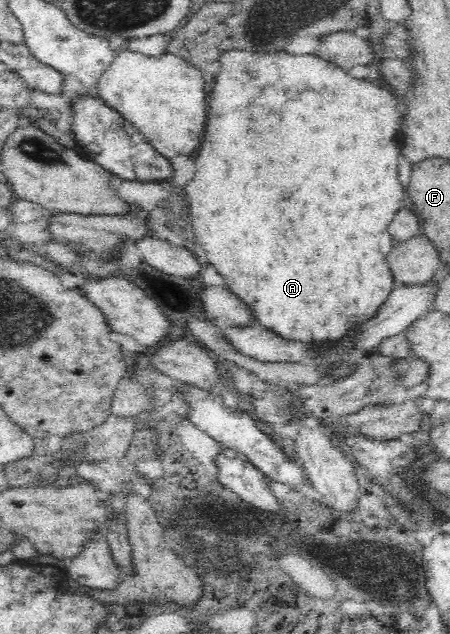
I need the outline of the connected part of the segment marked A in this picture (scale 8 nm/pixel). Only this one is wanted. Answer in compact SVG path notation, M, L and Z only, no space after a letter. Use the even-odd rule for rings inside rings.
M232 50L224 53L219 59L226 71L220 73L218 87L212 91L206 135L202 149L196 155L196 175L184 188L190 200L189 220L194 227L195 242L206 249L208 261L224 277L225 286L242 300L251 311L257 325L286 341L302 342L308 350L314 350L326 361L326 351L341 349L341 343L354 334L361 333L362 325L377 315L382 305L390 297L397 285L390 269L387 257L395 244L389 233L389 225L396 211L406 204L402 185L398 177L398 156L401 154L400 123L402 114L396 110L398 100L390 91L375 82L358 79L348 75L338 65L316 56L316 54L290 55L283 51L260 52L257 54ZM258 57L258 71L238 71L244 61Z

